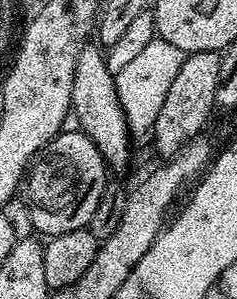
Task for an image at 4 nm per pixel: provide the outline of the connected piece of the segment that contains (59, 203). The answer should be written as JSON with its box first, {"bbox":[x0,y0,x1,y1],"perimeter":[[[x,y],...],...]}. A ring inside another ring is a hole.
{"bbox":[22,128,110,236],"perimeter":[[[79,128],[65,129],[46,143],[43,150],[32,159],[32,165],[22,183],[22,195],[28,205],[28,218],[40,236],[51,236],[62,232],[74,232],[87,227],[94,216],[94,208],[98,208],[98,200],[102,200],[102,192],[110,181],[110,170],[106,165],[102,152],[94,144],[90,136],[86,136]]]}

